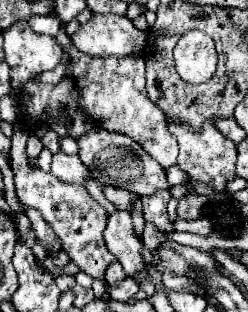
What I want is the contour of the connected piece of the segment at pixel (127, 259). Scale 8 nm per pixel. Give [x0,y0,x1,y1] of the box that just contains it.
[104,210,146,280]

